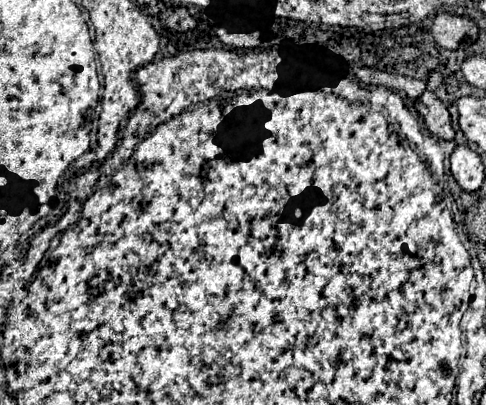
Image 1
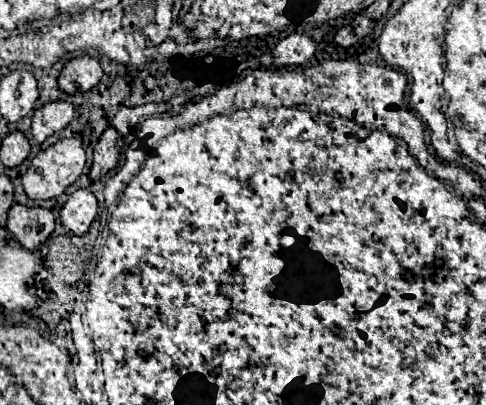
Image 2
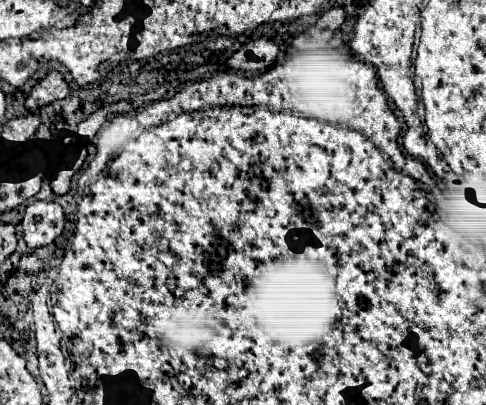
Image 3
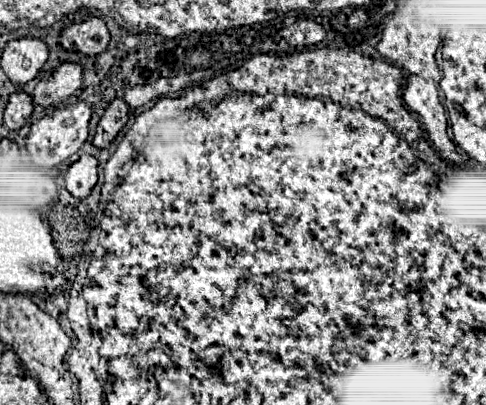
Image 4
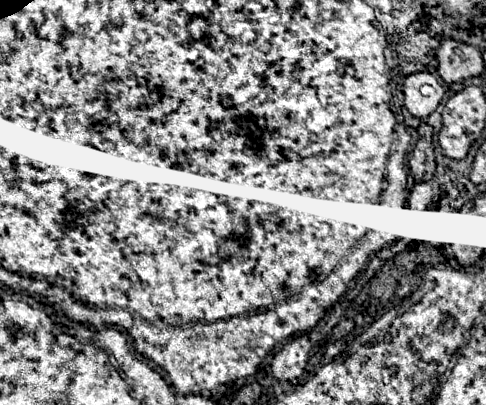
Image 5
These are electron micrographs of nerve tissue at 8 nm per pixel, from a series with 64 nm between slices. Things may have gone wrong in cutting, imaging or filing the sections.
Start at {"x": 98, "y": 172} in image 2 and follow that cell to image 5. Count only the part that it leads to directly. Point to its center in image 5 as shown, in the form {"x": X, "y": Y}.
{"x": 421, "y": 161}

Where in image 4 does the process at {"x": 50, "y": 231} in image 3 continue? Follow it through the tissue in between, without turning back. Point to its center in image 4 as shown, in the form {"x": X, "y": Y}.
{"x": 81, "y": 178}

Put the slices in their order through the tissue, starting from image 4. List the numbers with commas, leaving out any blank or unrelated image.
4, 1, 2, 5, 3

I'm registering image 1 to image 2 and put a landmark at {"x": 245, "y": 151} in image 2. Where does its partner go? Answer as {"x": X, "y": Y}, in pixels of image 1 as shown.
{"x": 298, "y": 131}

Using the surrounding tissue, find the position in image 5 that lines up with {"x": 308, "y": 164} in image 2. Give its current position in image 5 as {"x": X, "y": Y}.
{"x": 232, "y": 259}

